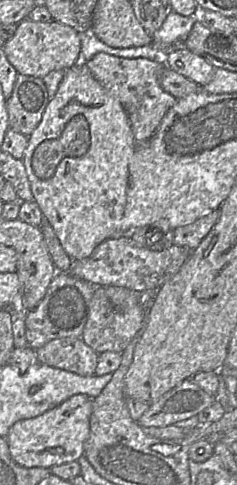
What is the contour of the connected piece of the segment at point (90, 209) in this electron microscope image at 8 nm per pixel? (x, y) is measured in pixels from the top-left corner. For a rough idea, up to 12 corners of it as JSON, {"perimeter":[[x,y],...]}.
{"perimeter":[[67,69],[22,159],[73,260],[120,234],[136,149],[121,103]]}

